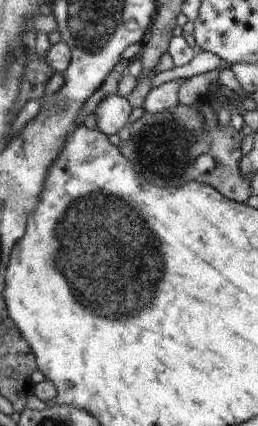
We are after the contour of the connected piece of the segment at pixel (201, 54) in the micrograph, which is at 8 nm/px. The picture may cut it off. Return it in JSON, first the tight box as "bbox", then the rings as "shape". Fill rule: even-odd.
{"bbox":[151,51,230,88],"shape":[[[198,51],[197,55],[192,58],[190,63],[186,65],[176,66],[168,71],[162,71],[151,79],[151,87],[158,88],[160,85],[171,82],[179,78],[188,79],[195,75],[212,71],[216,68],[230,68],[226,61],[223,61],[218,55],[210,53],[210,51]]]}

